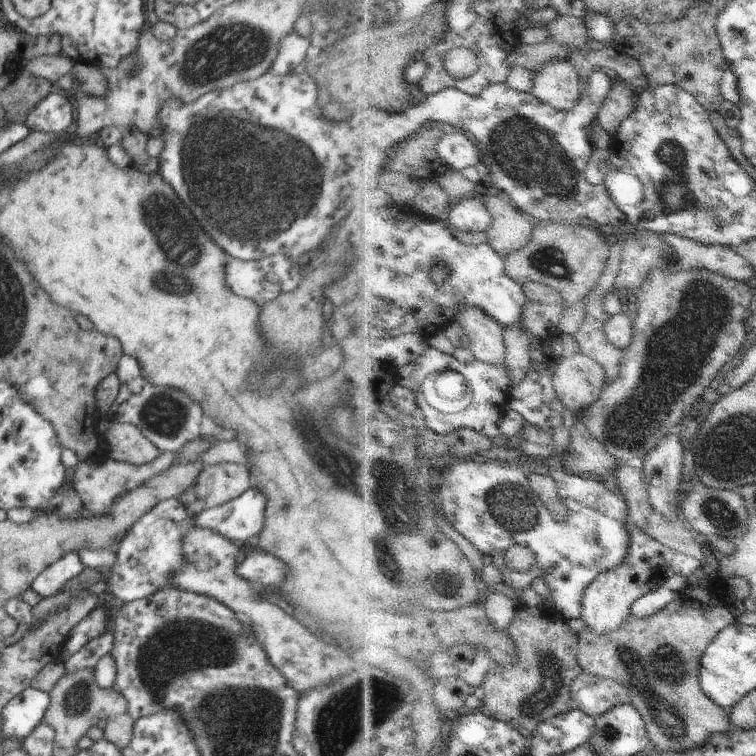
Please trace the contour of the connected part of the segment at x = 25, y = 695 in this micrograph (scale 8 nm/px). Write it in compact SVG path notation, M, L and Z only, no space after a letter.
M32 686L14 695L1 712L3 740L16 737L23 742L43 720L49 698L49 693Z

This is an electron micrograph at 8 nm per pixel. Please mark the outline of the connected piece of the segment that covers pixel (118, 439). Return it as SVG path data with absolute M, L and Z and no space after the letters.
M109 418L108 422L110 422L110 424L107 431L104 432L104 436L106 436L106 442L108 442L109 456L115 461L128 462L134 464L134 466L140 466L140 464L154 462L162 453L151 440L148 440L141 433L141 430L137 426L112 421Z

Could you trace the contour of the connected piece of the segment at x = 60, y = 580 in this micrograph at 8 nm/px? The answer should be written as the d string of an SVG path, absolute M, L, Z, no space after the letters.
M68 553L45 568L31 584L31 588L42 598L54 596L63 590L68 581L80 576L85 568L78 553Z

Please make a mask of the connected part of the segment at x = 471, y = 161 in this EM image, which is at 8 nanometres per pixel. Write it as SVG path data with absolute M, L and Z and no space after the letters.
M469 134L446 135L438 145L440 161L442 166L458 171L466 166L478 166L483 160L481 148L472 142Z

